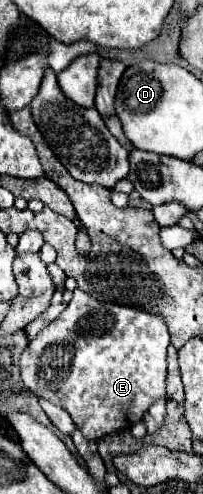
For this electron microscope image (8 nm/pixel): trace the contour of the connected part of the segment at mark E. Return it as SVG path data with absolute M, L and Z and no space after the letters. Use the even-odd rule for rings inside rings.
M73 290L67 308L23 350L19 366L25 386L37 396L45 398L69 412L81 434L93 442L119 430L129 430L143 414L157 402L167 400L165 352L169 346L169 332L163 314L99 302L83 290Z

